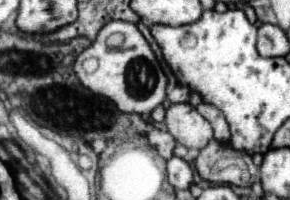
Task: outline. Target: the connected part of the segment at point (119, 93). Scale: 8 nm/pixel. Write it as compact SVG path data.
M108 22L98 38L78 54L74 70L88 90L110 98L122 112L150 114L166 98L168 78L142 32L130 22Z

